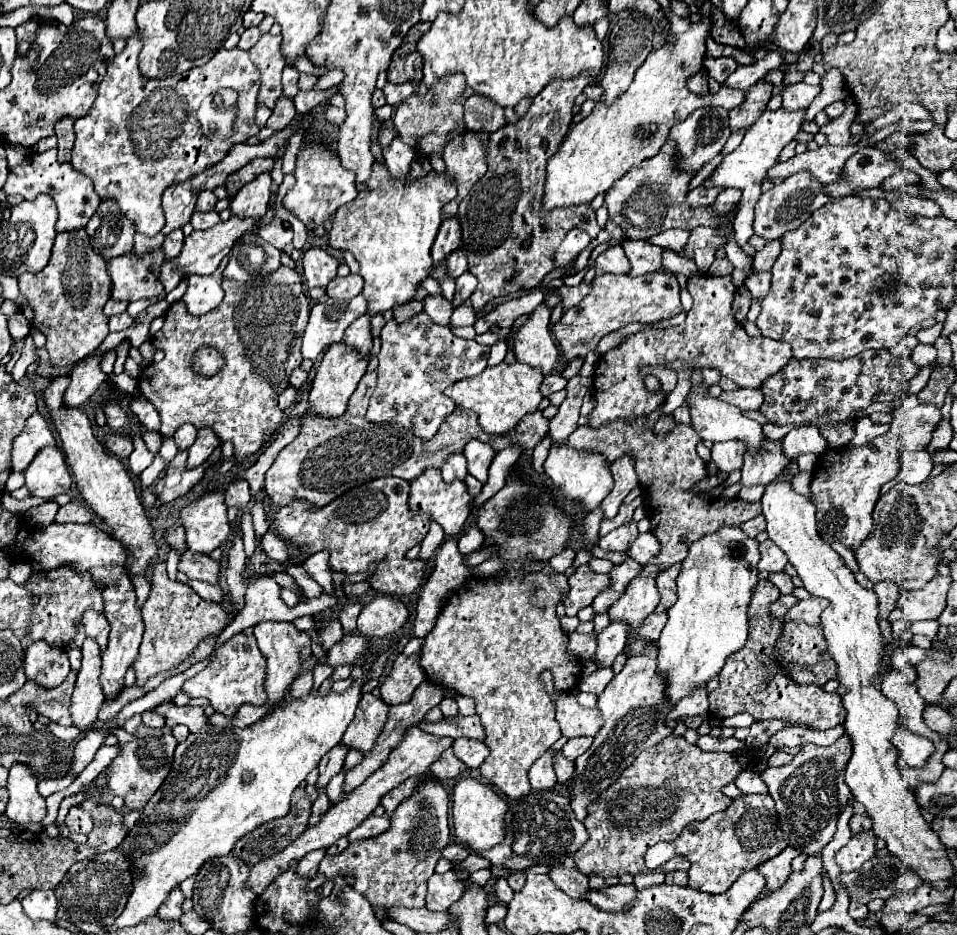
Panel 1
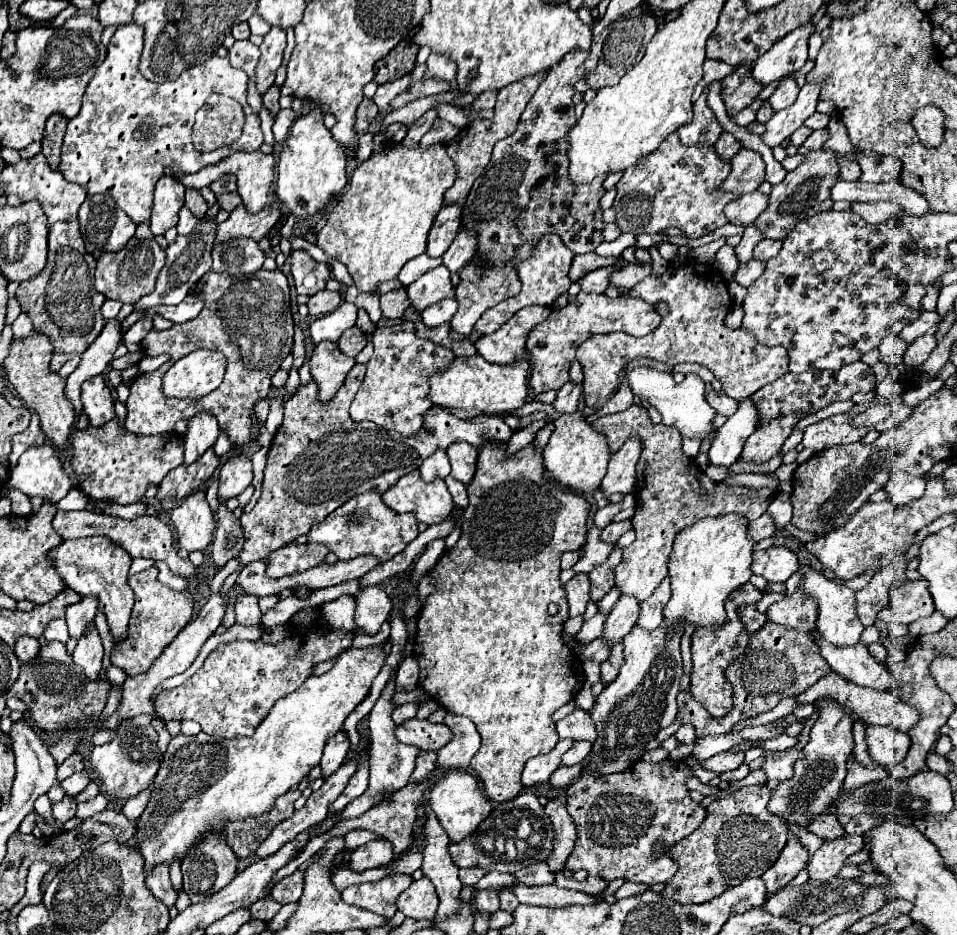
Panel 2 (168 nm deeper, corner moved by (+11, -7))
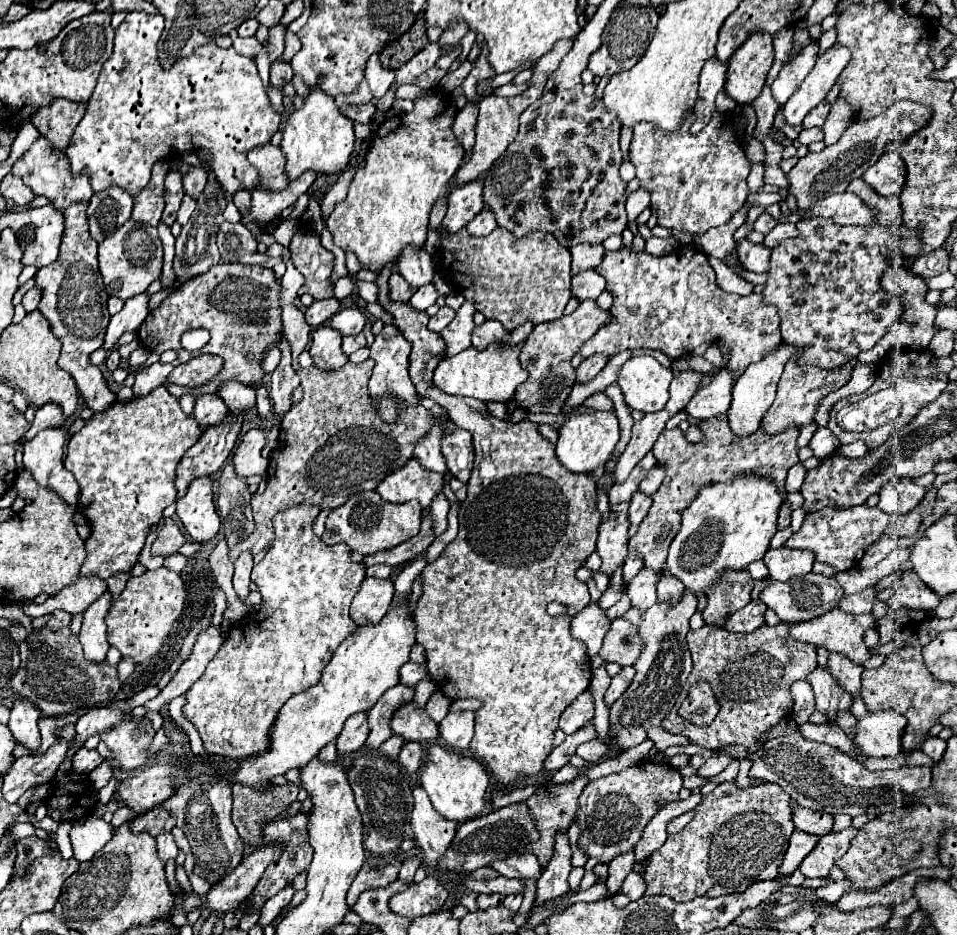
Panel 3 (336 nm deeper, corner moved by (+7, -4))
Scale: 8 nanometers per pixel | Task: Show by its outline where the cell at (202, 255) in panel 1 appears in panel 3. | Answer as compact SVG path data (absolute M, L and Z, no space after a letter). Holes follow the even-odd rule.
M304 172L300 178L292 180L284 190L280 192L272 192L272 190L254 190L252 192L252 212L248 216L242 218L244 224L248 222L262 222L268 224L274 218L280 216L280 212L288 206L292 206L298 196L302 196L318 178L316 172Z

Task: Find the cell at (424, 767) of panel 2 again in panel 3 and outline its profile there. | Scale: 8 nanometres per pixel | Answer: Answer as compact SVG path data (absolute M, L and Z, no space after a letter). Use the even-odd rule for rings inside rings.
M406 742L398 754L400 766L404 766L408 772L418 772L424 760L424 748L420 742Z

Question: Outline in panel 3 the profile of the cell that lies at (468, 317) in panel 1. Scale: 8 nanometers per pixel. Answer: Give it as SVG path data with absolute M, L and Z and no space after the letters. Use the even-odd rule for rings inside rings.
M438 228L440 232L440 250L438 250L438 266L436 272L444 276L452 288L462 294L468 302L476 306L484 314L486 320L498 320L504 330L514 330L516 322L522 326L524 322L542 324L562 316L564 306L570 300L570 254L568 248L560 246L552 234L546 232L532 232L522 238L516 238L506 228L496 228L486 238L476 238L462 228L456 234L448 234L446 230Z

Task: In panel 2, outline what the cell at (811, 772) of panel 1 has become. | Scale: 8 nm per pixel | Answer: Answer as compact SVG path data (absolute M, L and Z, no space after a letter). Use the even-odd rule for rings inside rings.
M822 699L816 705L820 707L820 717L810 731L810 741L802 749L804 757L794 763L794 777L780 781L778 787L772 789L772 795L768 801L768 811L780 817L786 827L790 825L808 827L808 823L814 817L822 815L828 807L832 807L832 803L840 795L842 781L848 773L846 763L854 749L852 717L830 699Z

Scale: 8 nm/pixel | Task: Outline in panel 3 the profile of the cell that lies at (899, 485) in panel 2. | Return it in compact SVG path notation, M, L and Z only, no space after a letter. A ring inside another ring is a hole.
M898 478L890 480L880 490L880 502L878 508L886 514L898 514L904 516L912 512L924 498L926 488L916 486L910 478Z

